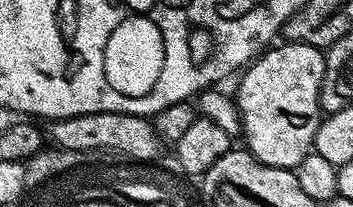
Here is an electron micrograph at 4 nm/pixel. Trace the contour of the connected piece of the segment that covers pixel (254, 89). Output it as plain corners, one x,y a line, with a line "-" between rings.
286,42
281,45
275,45
259,54
245,69
240,78
236,101
238,114
242,118
245,149
254,154
256,160
260,160
264,164
288,170
300,165
306,154
311,153
316,128
324,114
320,99
322,97
322,81
326,71
326,56
317,46
299,42

